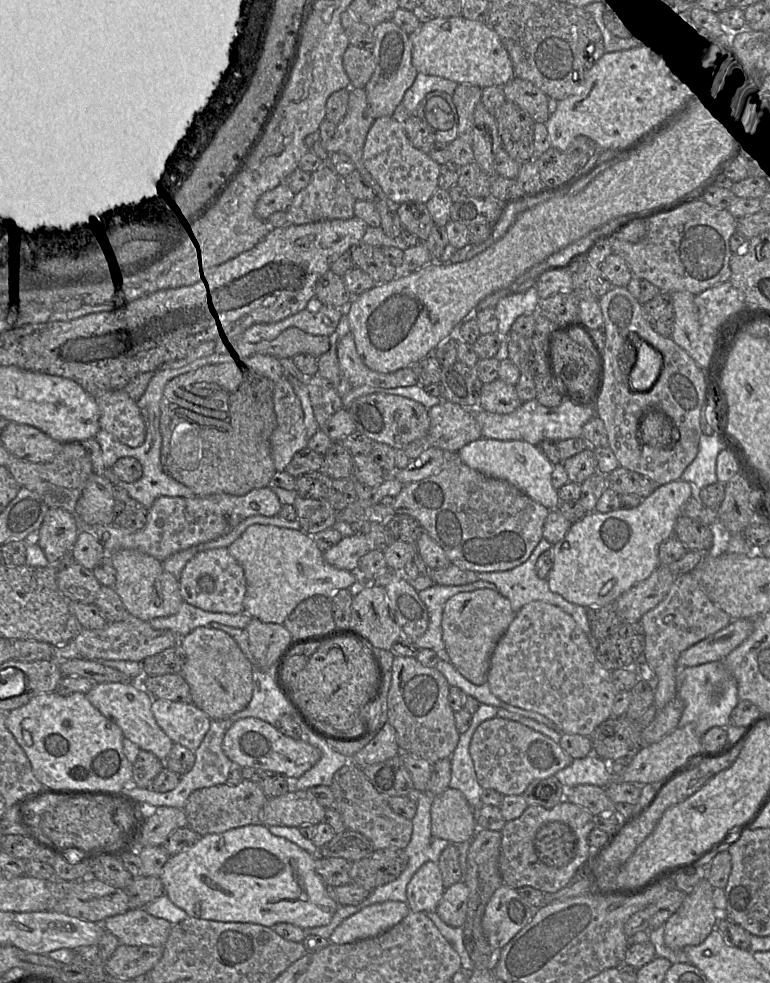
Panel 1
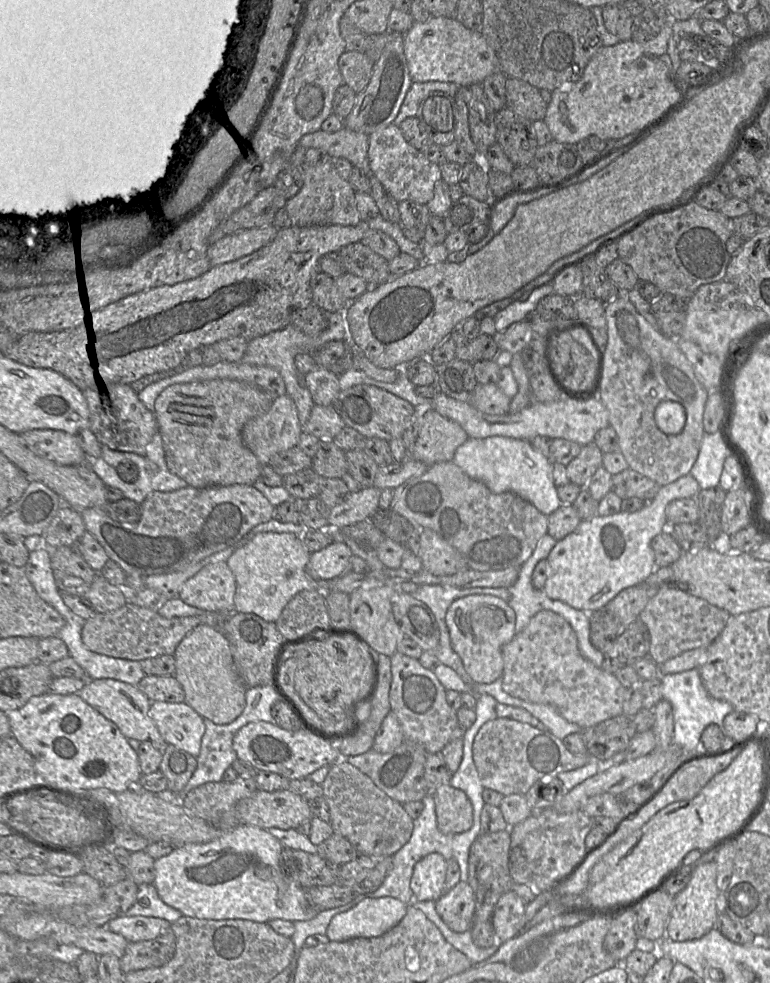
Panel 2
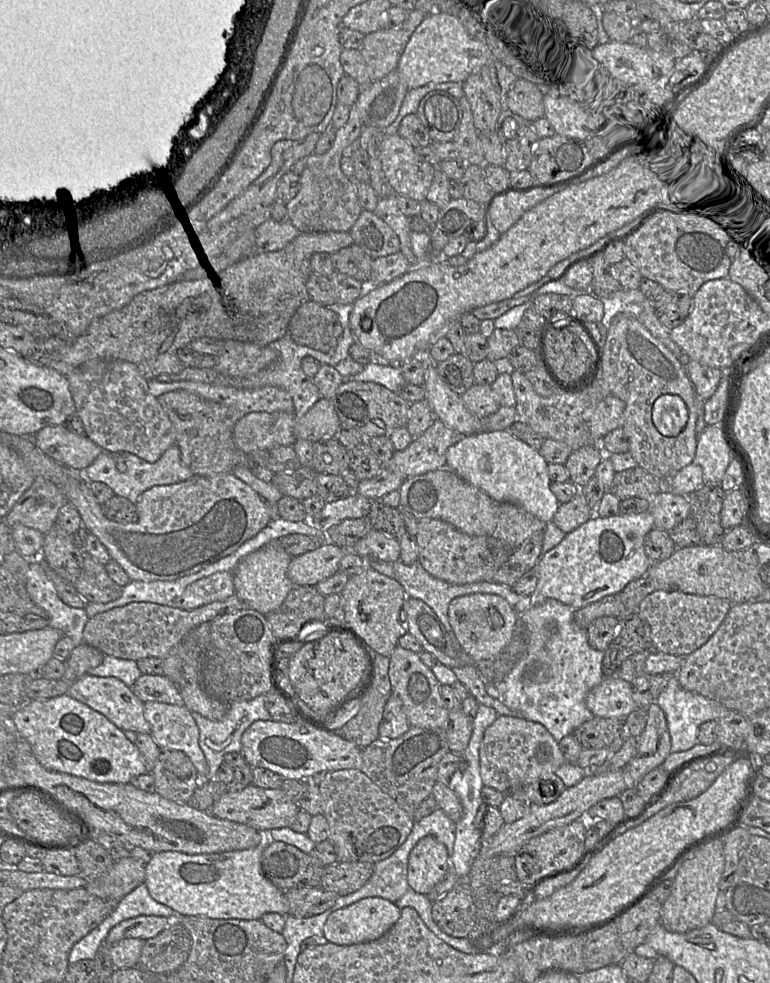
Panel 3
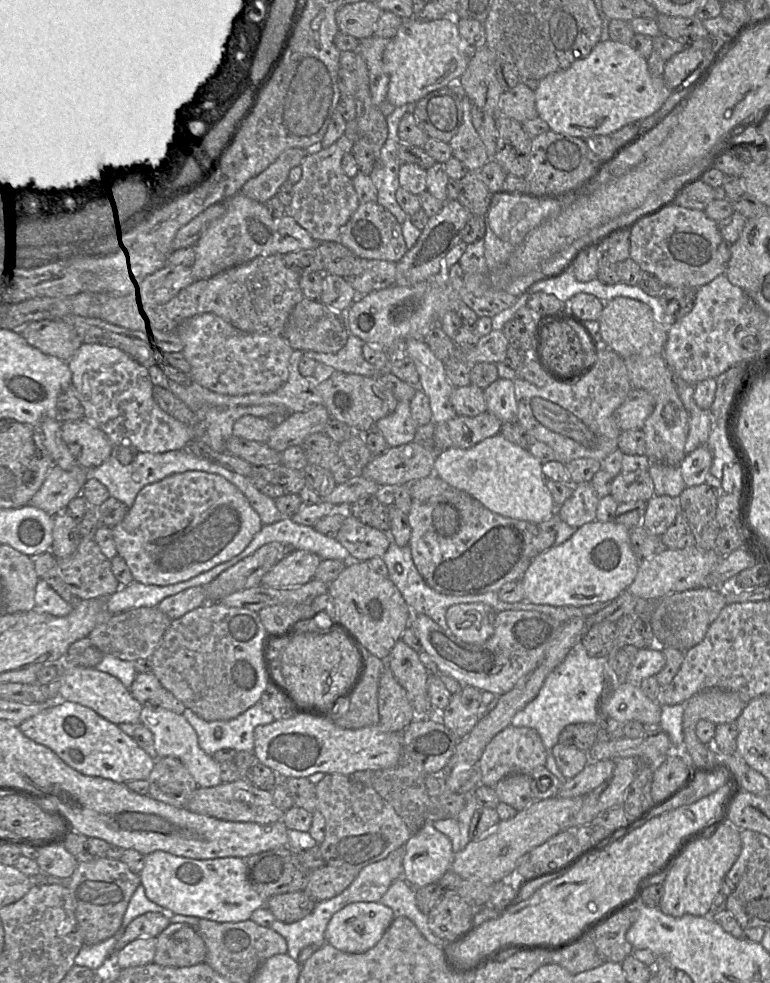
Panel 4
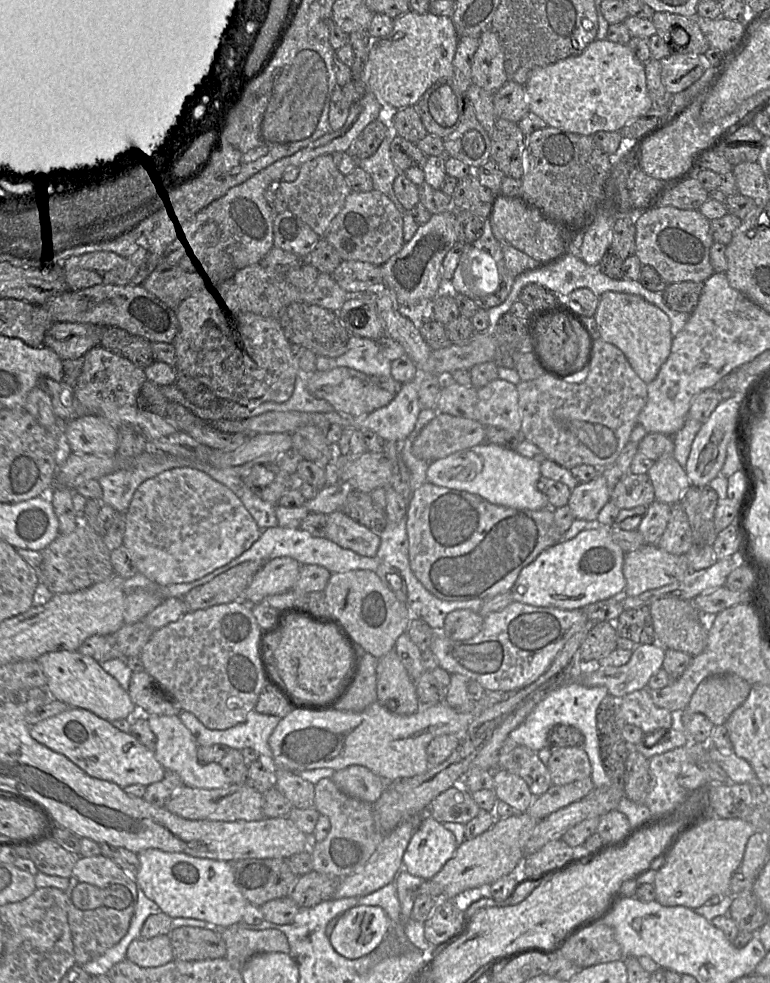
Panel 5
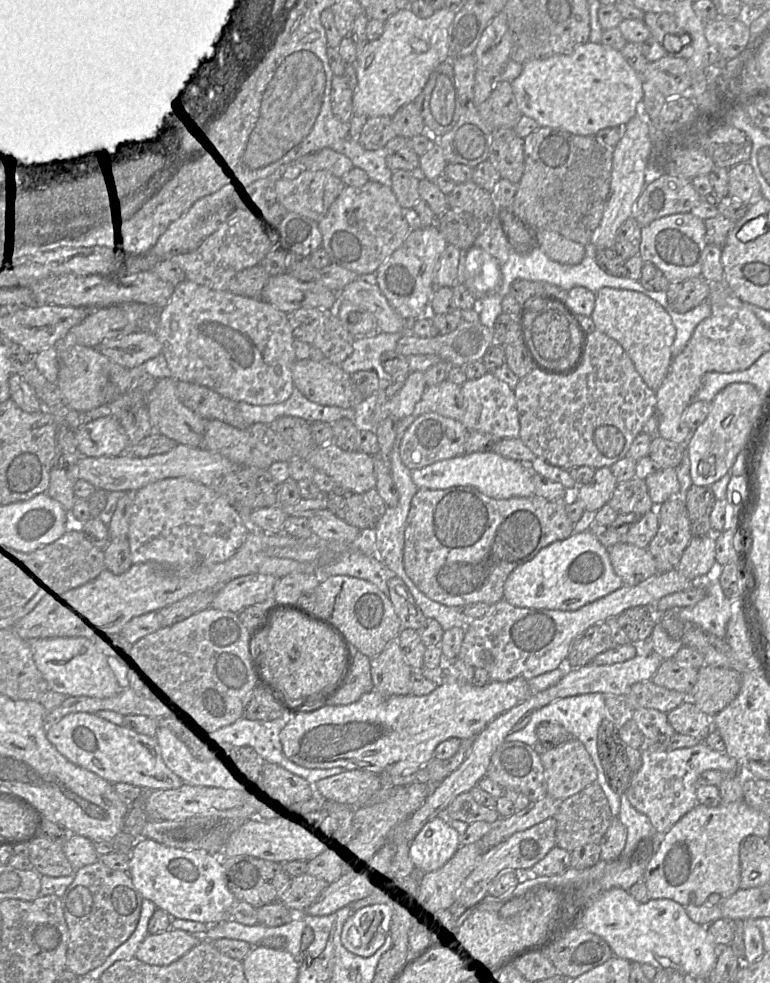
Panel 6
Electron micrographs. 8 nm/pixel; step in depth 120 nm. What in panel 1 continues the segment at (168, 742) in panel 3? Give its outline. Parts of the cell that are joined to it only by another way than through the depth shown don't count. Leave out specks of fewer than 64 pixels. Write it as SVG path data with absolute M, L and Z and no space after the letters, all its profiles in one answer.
M153 698L152 714L174 744L195 752L210 729L211 719L193 703Z

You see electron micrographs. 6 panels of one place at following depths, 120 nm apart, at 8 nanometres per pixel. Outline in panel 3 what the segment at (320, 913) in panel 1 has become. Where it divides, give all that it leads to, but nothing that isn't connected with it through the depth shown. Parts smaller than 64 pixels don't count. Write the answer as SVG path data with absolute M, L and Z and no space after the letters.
M263 845L223 853L153 853L145 867L144 882L154 900L181 915L245 920L261 920L266 913L289 915L285 891L276 887L263 874L262 853Z

